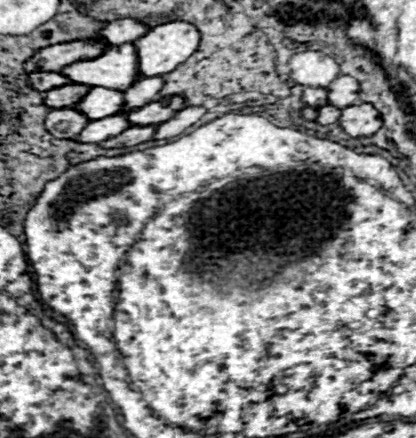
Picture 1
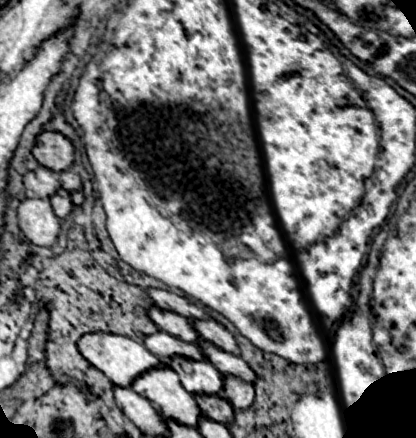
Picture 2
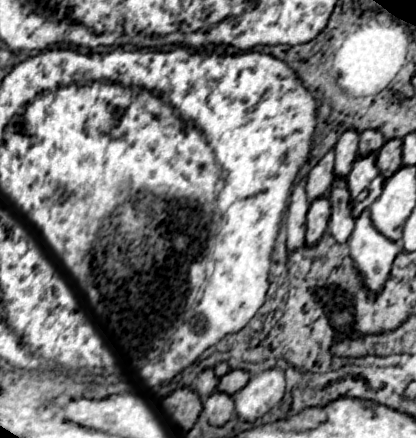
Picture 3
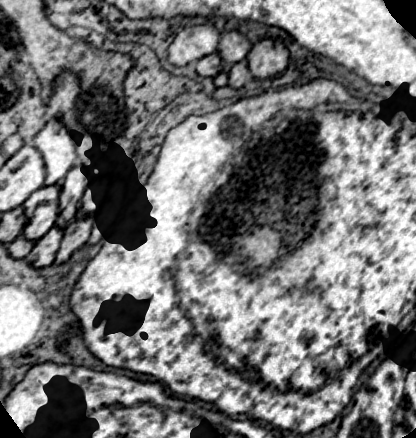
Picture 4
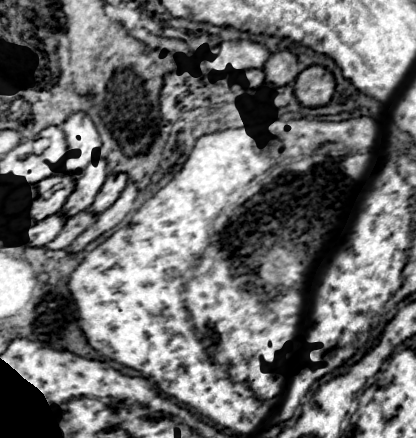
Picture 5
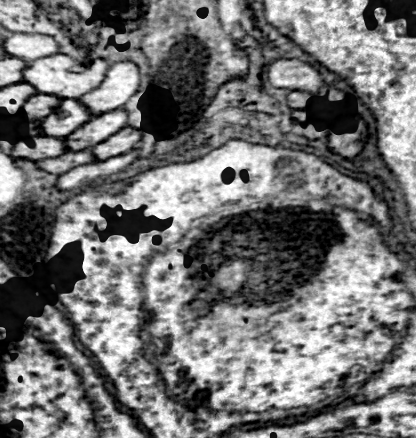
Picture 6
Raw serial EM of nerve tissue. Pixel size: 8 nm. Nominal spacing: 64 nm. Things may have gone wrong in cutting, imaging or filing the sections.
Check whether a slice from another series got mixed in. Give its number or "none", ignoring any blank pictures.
none

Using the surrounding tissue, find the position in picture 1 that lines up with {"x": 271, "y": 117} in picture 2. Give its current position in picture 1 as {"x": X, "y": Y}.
{"x": 247, "y": 346}

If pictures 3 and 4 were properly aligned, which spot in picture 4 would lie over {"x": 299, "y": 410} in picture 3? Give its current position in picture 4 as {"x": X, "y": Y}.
{"x": 169, "y": 13}

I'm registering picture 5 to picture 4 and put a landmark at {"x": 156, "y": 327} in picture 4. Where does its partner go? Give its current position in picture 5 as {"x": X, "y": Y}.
{"x": 152, "y": 323}

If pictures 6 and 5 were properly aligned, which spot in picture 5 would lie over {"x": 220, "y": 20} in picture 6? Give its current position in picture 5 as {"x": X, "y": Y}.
{"x": 131, "y": 40}

